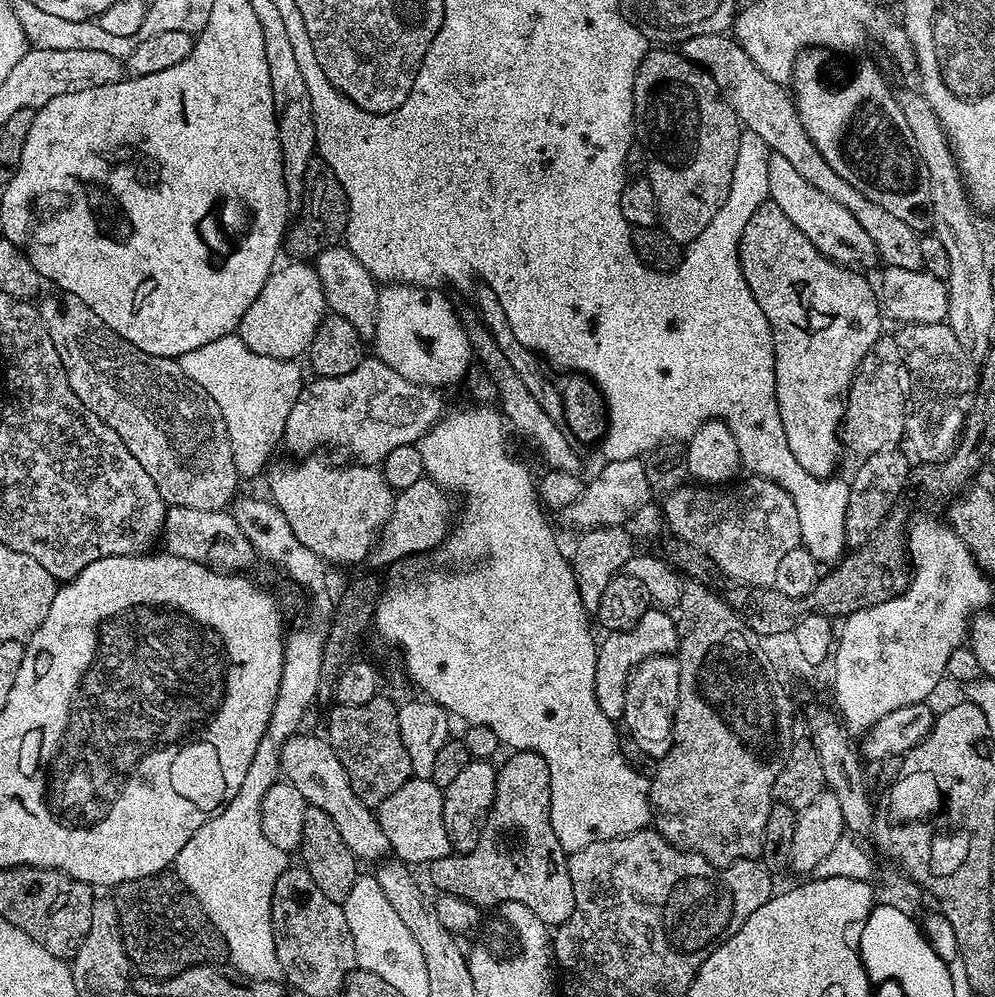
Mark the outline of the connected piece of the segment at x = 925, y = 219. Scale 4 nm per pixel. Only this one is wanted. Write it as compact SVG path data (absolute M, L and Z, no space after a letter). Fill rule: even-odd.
M810 48L801 52L799 58L796 59L790 81L790 92L796 102L798 118L806 130L806 134L810 134L810 142L814 142L814 146L818 146L818 154L822 154L822 158L826 158L826 162L830 162L834 174L842 174L842 178L846 178L846 182L850 182L850 186L854 186L854 190L862 190L862 194L866 194L866 198L870 198L870 202L878 202L878 206L882 206L882 210L887 210L889 214L902 218L902 222L906 222L906 226L910 226L915 232L927 233L932 226L930 178L928 177L928 168L922 162L922 158L916 149L916 143L912 137L912 128L908 124L907 118L904 117L901 101L898 102L892 97L887 82L880 77L879 70L870 61L852 59L856 58L845 58L843 55L833 54L826 48Z

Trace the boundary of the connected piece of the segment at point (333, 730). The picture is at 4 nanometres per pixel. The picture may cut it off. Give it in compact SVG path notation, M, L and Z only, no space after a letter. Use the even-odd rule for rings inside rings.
M377 694L362 706L336 704L333 709L328 716L327 742L334 754L338 754L338 762L342 762L354 794L358 794L368 808L375 810L412 776L410 754L406 754L398 730L398 707L384 694Z

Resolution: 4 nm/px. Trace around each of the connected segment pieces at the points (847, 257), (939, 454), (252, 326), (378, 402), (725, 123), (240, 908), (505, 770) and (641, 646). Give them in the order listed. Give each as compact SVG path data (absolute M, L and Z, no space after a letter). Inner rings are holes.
M769 151L768 169L769 201L776 204L778 210L782 210L782 214L786 214L786 218L790 218L790 222L794 222L794 226L798 226L798 230L806 234L806 238L810 238L810 242L823 256L853 270L868 270L864 268L872 268L878 264L876 247L874 242L870 242L870 234L862 230L858 218L854 218L850 210L845 210L838 202L834 202L834 198L829 198L812 183L806 182L806 178L802 178L802 174L794 170L792 163L782 158L782 154Z
M947 322L942 324L906 324L895 333L900 344L900 352L904 356L904 365L910 374L910 394L908 395L908 413L904 434L906 444L916 451L916 460L926 463L938 463L956 448L964 429L967 414L971 410L976 394L978 375L977 365L968 357L966 350L962 350L958 338L954 338L954 330L950 330Z
M308 262L281 263L266 278L266 286L250 302L250 310L242 318L238 335L254 354L279 360L303 357L314 342L314 334L326 315L324 291L315 267Z
M365 358L358 366L354 366L354 370L350 370L350 374L338 374L336 378L326 378L325 376L316 376L312 381L305 383L301 387L298 398L294 402L294 406L290 406L290 418L286 418L286 430L284 431L283 447L288 447L290 451L297 452L297 457L303 458L309 454L315 453L317 450L324 450L329 444L332 448L345 448L357 461L363 462L369 466L379 465L390 454L390 450L398 450L398 446L406 446L407 444L416 444L429 430L440 421L440 417L445 415L444 400L440 397L441 393L435 388L429 388L426 384L415 384L406 378L402 378L402 374L398 374L398 370L390 370L390 366L386 366L386 362L375 358Z
M656 46L643 57L638 74L633 77L633 113L653 112L656 120L648 124L648 144L646 143L646 178L654 190L658 202L658 224L674 242L687 246L722 210L726 194L730 194L730 178L734 178L734 158L738 158L738 138L742 125L734 110L720 95L720 88L714 78L703 68L687 60L676 50Z
M195 833L178 854L174 865L175 875L198 898L208 921L224 935L228 943L227 959L231 967L242 976L252 980L280 980L284 971L274 950L274 930L272 929L272 895L274 886L286 869L290 867L289 853L278 850L270 838L265 840L206 840Z
M513 751L511 755L504 765L499 765L496 773L492 811L488 813L488 821L480 832L478 846L463 854L433 860L427 865L426 872L432 875L432 884L437 888L437 893L456 895L477 906L522 902L522 906L534 910L544 924L559 926L567 922L574 910L574 886L570 882L568 856L558 842L550 820L550 770L546 758L536 752Z
M659 606L649 607L646 614L642 614L642 618L638 618L638 622L633 628L626 628L622 632L608 632L605 635L605 640L602 639L598 644L598 651L596 653L596 669L594 670L594 694L596 695L596 701L598 706L602 710L602 714L606 714L606 718L610 718L614 722L620 722L624 719L624 707L626 706L626 686L628 685L628 677L631 676L633 668L637 668L642 661L651 656L667 656L669 654L675 653L677 651L680 639L676 633L676 620L674 619L673 613L671 611L665 610Z

